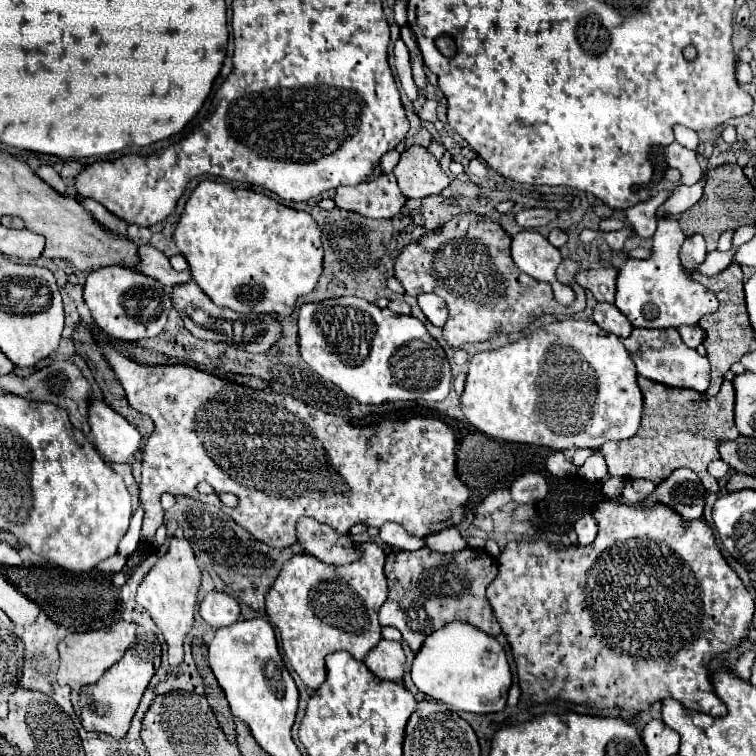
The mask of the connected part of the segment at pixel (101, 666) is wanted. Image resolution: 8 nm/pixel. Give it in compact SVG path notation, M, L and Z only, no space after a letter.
M116 622L106 630L96 630L96 632L84 632L84 634L68 634L58 650L60 650L60 670L58 670L58 684L94 684L100 680L100 676L114 666L128 646L136 638L138 624L134 622Z

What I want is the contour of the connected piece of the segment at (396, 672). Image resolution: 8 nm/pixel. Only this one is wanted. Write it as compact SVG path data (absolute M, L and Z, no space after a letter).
M380 640L376 650L372 650L368 654L364 664L372 670L372 674L376 674L376 678L398 682L404 676L406 656L404 656L404 650L398 642Z

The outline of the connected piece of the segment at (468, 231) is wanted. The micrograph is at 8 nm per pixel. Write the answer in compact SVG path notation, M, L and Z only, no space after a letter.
M474 212L460 214L460 216L444 222L442 226L438 226L434 232L424 234L420 240L410 242L408 246L404 246L400 250L400 256L396 258L396 264L394 264L394 276L402 282L408 296L418 296L422 292L434 292L440 298L444 298L444 302L448 306L444 340L454 348L462 348L464 344L484 342L484 340L490 340L500 334L522 332L536 318L546 316L546 314L572 316L576 312L582 312L586 308L586 290L582 286L578 286L574 280L578 270L580 270L580 264L576 260L562 260L562 264L558 266L556 280L572 286L576 292L576 302L572 306L560 306L554 300L552 288L548 282L538 282L516 268L516 264L510 258L510 234L498 222L492 222L490 218L484 218Z

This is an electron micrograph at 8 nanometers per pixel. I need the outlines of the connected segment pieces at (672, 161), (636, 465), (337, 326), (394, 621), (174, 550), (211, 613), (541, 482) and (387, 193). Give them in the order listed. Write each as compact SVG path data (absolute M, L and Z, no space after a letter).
M672 142L664 148L664 156L670 168L678 168L682 172L682 184L696 184L700 180L702 168L696 152L680 146L678 142Z
M638 376L638 386L644 396L644 412L638 432L628 440L606 442L600 450L606 456L610 476L622 478L646 478L654 484L662 482L676 468L690 468L698 474L708 492L718 492L718 482L706 470L706 466L720 458L718 446L726 440L736 440L738 430L734 426L734 386L730 380L722 382L716 398L708 402L700 400L694 390L680 390L660 386L648 378Z
M356 296L330 298L316 304L304 304L298 316L300 354L304 362L322 378L334 382L350 398L362 404L386 404L386 402L412 402L430 400L440 402L448 396L452 386L450 362L442 346L430 336L426 326L414 316L400 316L388 308L378 308Z
M426 546L416 552L396 550L386 556L384 572L390 592L384 608L380 608L380 624L398 628L412 652L422 648L426 636L456 620L468 622L492 638L500 634L500 626L486 600L486 588L498 574L498 562L484 550L464 548L452 554L432 552Z
M172 538L170 550L156 562L156 566L148 572L144 582L138 588L136 600L140 606L148 610L160 632L168 642L168 662L172 668L184 662L184 638L192 630L194 612L198 606L198 586L200 586L200 568L194 560L194 550L188 540Z
M212 590L200 603L199 613L210 626L220 628L220 626L228 626L238 620L240 606L236 598L232 598L230 594Z
M526 472L512 484L510 490L516 504L536 504L548 494L548 480L540 472Z
M382 174L358 186L338 186L334 202L342 210L356 210L368 218L392 218L400 212L406 198L394 174Z

